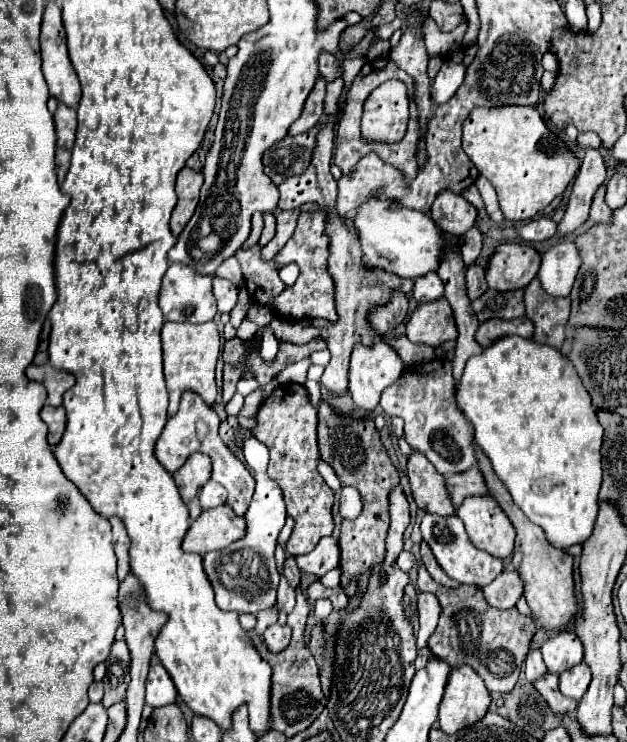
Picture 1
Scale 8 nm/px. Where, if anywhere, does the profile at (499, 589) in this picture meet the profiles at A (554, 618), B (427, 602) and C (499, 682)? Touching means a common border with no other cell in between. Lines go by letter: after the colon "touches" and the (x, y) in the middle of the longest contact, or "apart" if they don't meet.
A: touches (521, 578)
B: apart
C: touches (491, 605)

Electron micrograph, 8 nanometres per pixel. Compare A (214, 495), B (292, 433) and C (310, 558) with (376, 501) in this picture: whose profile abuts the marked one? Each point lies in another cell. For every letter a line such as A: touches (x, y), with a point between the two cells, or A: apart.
A: apart
B: touches (316, 434)
C: touches (340, 551)

